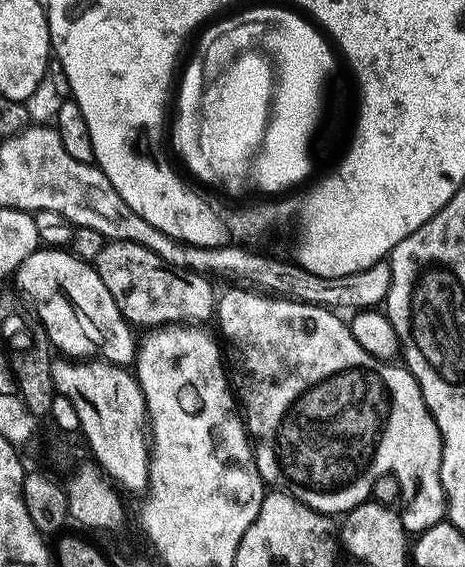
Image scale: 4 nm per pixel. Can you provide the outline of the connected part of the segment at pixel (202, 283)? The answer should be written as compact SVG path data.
M107 241L105 249L92 263L98 271L104 288L116 300L123 318L131 327L162 328L175 324L206 324L216 314L216 290L210 287L211 279L194 270L169 266L164 259L141 247L140 244Z

